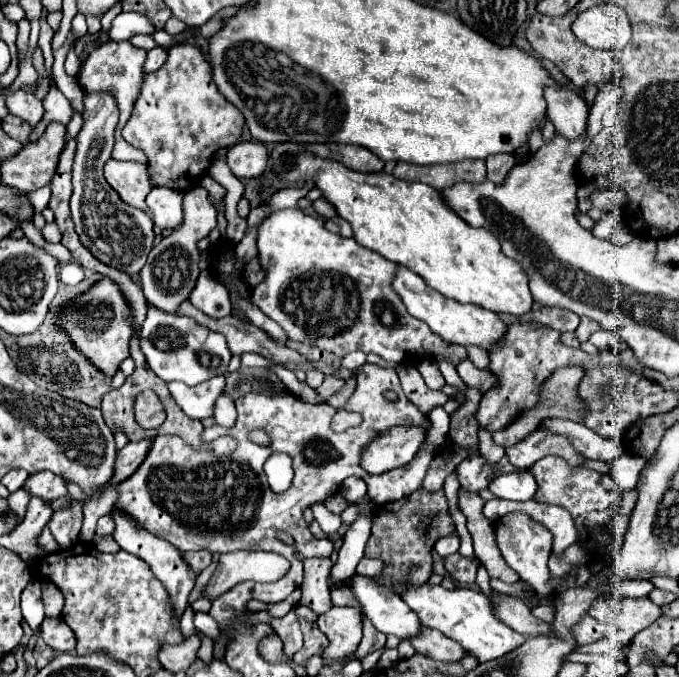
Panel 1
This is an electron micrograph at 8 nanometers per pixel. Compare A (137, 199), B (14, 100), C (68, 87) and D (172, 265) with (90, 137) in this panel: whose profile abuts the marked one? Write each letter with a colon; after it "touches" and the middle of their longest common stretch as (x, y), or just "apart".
A: touches (117, 192)
B: apart
C: touches (83, 103)
D: touches (146, 260)

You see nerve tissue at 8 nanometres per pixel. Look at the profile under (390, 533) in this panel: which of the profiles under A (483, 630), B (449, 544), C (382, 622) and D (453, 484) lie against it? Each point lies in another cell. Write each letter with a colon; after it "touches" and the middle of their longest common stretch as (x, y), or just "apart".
A: touches (413, 587)
B: touches (442, 537)
C: touches (386, 587)
D: touches (448, 501)

